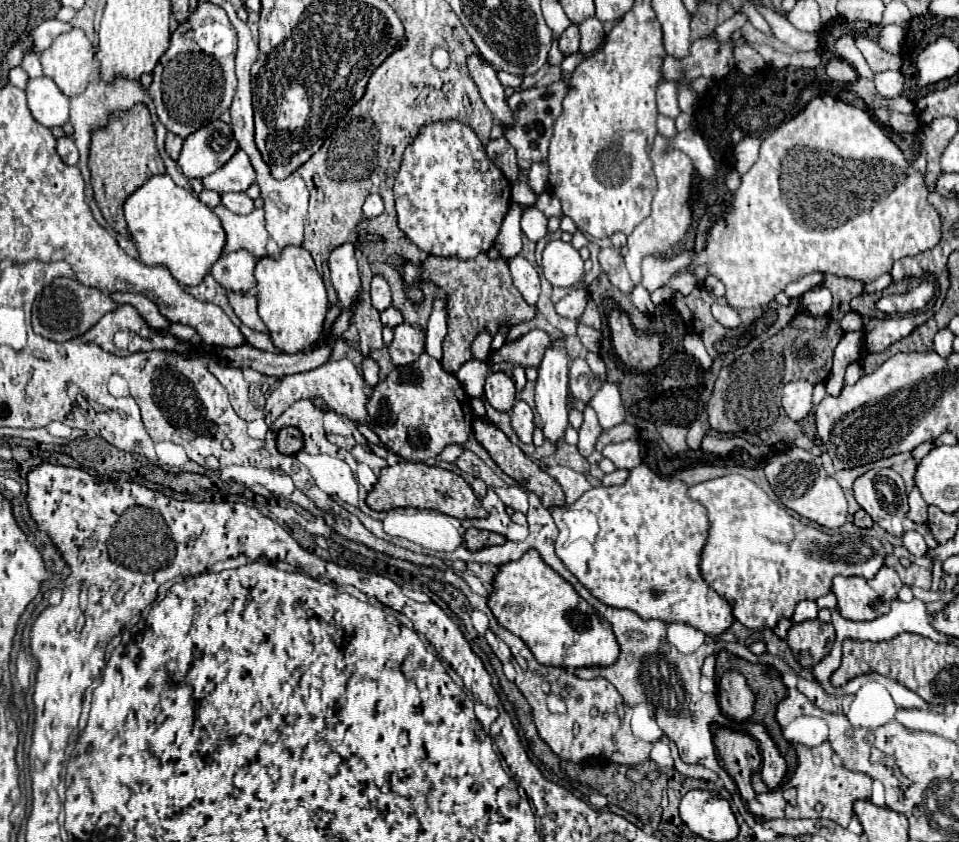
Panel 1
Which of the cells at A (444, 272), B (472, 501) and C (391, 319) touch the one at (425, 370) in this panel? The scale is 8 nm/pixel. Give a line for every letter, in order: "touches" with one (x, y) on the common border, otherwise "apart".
A: touches (445, 370)
B: touches (418, 461)
C: apart

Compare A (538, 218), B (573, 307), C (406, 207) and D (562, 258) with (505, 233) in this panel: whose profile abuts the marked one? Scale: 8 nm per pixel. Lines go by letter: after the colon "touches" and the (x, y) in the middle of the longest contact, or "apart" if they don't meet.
A: touches (520, 224)
B: apart
C: touches (501, 223)
D: apart

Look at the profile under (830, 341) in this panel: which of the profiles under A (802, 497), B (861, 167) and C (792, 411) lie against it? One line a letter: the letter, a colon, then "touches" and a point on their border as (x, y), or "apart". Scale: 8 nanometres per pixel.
A: touches (778, 452)
B: touches (856, 279)
C: touches (781, 403)

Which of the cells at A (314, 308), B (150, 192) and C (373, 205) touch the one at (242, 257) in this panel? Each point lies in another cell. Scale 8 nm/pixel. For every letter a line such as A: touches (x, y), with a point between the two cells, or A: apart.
A: touches (254, 275)
B: touches (215, 261)
C: apart

